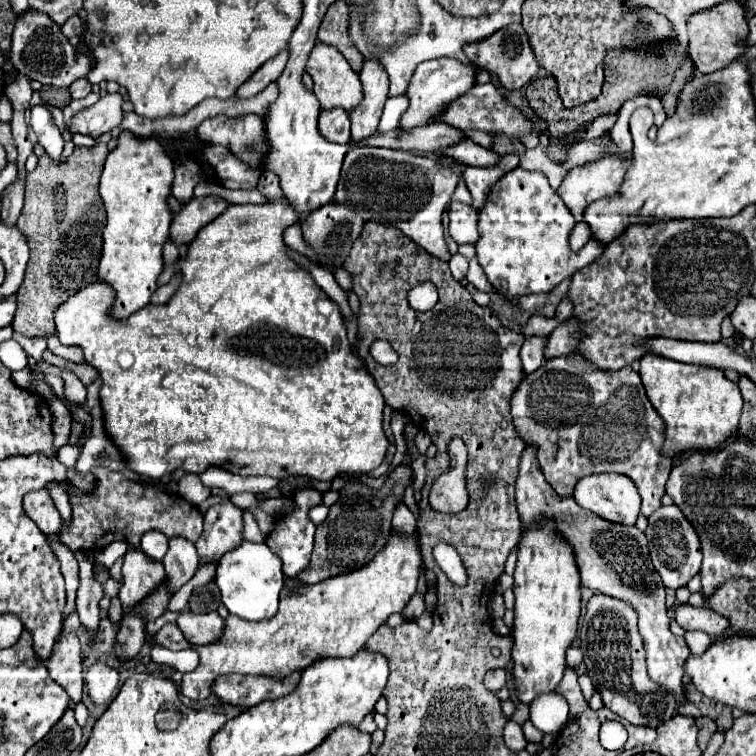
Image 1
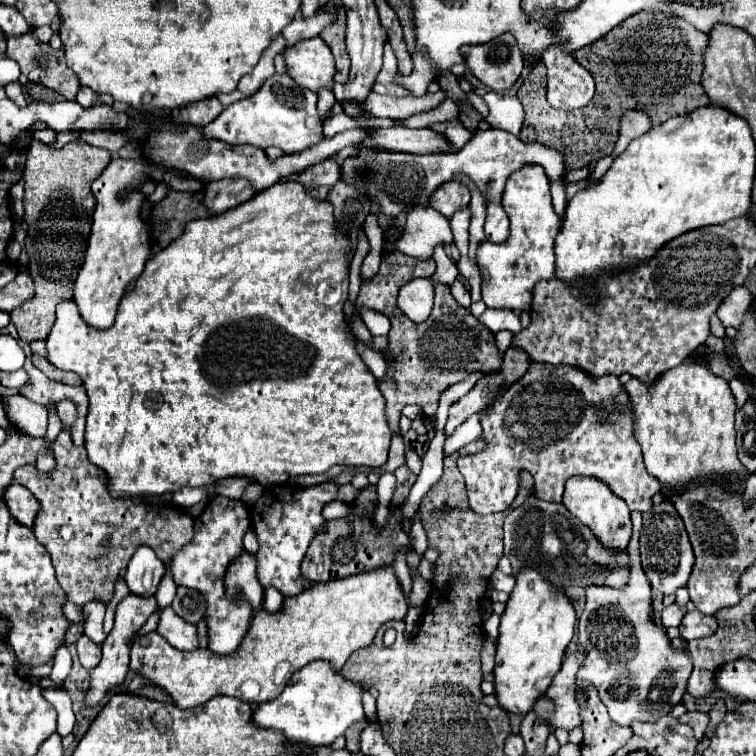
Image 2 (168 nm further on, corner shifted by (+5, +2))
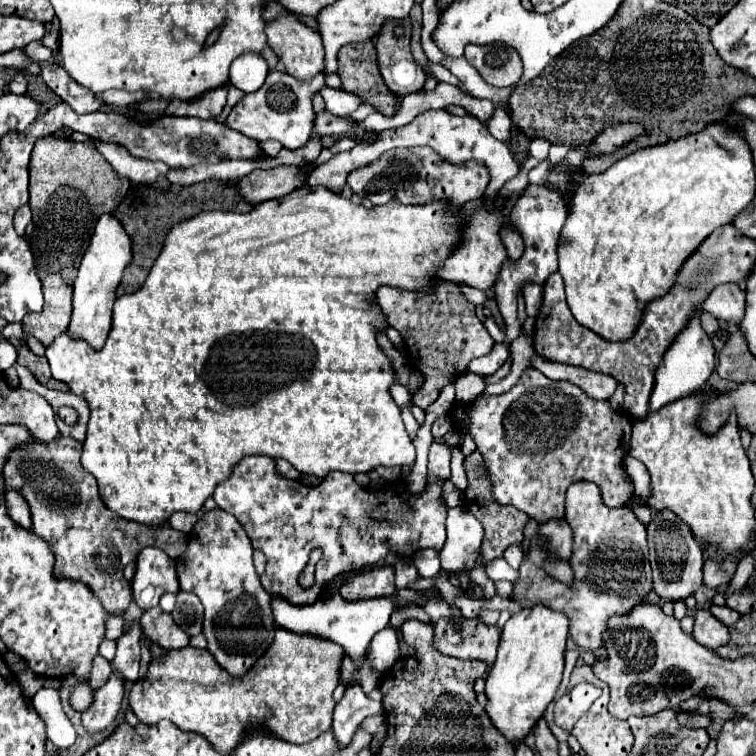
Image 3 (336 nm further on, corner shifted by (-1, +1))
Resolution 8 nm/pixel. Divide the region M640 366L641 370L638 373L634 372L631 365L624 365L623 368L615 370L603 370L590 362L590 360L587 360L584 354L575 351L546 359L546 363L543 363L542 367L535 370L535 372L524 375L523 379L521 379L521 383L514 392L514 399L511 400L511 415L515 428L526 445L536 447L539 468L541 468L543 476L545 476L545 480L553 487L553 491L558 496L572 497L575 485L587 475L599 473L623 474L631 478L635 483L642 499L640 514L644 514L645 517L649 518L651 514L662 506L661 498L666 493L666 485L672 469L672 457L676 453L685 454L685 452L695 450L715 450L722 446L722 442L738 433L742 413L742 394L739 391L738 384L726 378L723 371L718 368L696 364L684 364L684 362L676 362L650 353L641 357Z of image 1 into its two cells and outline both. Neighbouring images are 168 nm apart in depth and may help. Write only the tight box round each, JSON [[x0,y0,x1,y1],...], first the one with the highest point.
[[511,351,672,518],[639,354,742,457]]

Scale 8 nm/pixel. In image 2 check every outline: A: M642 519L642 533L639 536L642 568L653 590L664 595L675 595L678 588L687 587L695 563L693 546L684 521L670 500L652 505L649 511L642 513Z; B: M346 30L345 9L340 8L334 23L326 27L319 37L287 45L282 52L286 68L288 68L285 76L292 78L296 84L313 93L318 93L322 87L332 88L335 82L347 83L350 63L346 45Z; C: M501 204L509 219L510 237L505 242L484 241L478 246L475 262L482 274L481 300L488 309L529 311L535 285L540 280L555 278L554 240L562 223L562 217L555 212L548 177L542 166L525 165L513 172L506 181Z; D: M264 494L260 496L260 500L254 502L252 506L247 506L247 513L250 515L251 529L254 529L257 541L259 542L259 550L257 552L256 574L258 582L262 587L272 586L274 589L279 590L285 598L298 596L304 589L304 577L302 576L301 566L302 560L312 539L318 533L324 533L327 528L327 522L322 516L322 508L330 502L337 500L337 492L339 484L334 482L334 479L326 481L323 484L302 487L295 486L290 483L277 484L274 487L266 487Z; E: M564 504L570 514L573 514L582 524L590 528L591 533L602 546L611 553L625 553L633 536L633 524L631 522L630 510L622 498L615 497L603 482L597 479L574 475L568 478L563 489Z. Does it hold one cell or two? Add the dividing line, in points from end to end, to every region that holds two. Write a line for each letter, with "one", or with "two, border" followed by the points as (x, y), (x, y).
A: one
B: two, border (319, 36), (329, 48), (333, 58), (335, 81)
C: one
D: one
E: one

